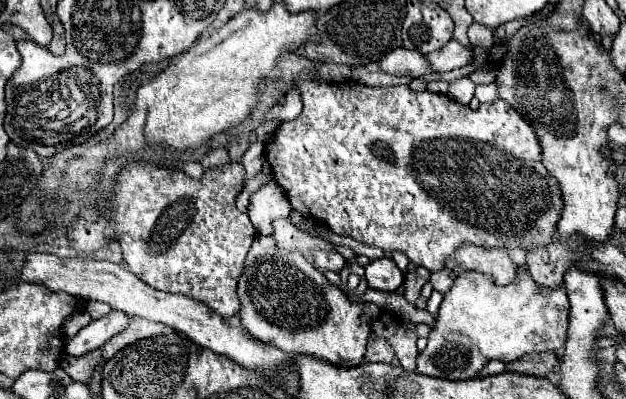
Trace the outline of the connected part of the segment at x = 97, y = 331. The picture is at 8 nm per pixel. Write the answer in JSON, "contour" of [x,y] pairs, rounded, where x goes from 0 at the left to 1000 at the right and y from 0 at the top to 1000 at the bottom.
{"contour":[[[179,777],[173,792],[147,802],[118,847],[105,847],[105,882],[112,892],[134,892],[147,877],[157,877],[166,867],[166,857],[173,857],[182,837],[195,832],[201,817],[204,817],[204,792],[198,792],[188,777]]]}

